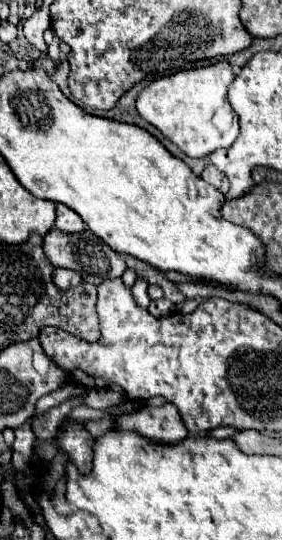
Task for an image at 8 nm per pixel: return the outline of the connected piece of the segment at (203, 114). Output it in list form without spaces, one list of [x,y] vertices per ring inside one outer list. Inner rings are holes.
[[[225,60],[205,68],[163,76],[139,92],[135,100],[137,112],[187,156],[207,158],[219,148],[229,148],[239,136],[239,116],[227,100],[227,88],[233,80],[233,68]]]

